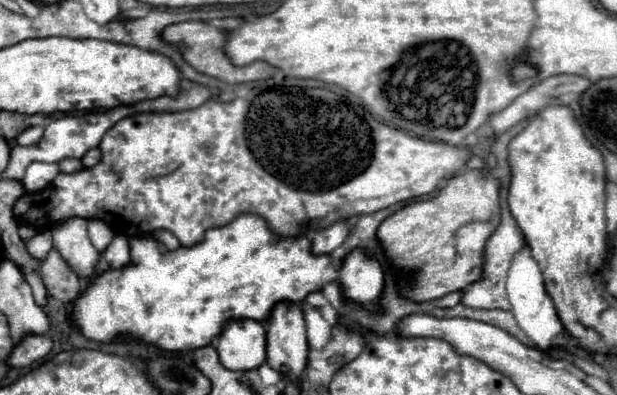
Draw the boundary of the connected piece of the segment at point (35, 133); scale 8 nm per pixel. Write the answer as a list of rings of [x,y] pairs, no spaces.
[[[30,127],[30,129],[26,129],[24,133],[20,133],[20,137],[18,137],[16,141],[18,141],[18,145],[22,145],[22,147],[30,147],[30,145],[36,145],[36,143],[40,141],[42,133],[44,133],[42,127]]]

